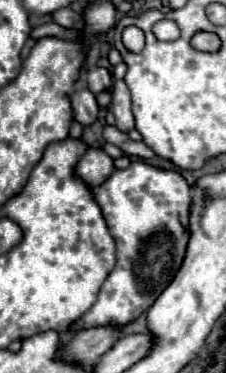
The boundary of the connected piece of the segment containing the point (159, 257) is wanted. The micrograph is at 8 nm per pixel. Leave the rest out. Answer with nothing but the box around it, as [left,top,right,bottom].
[68,162,192,330]

